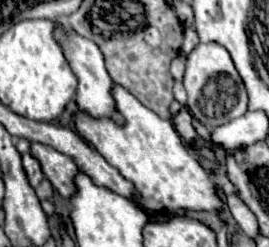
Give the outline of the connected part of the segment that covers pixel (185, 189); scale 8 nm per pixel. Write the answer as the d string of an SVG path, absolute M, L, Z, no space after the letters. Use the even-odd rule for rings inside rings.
M112 86L112 98L116 112L124 118L124 124L116 124L112 118L94 118L82 110L74 114L76 132L94 146L108 164L112 164L126 180L130 180L138 194L140 206L150 212L176 212L176 210L220 210L222 202L216 196L216 186L198 160L184 148L172 122L162 120L148 110L136 96L124 86Z

